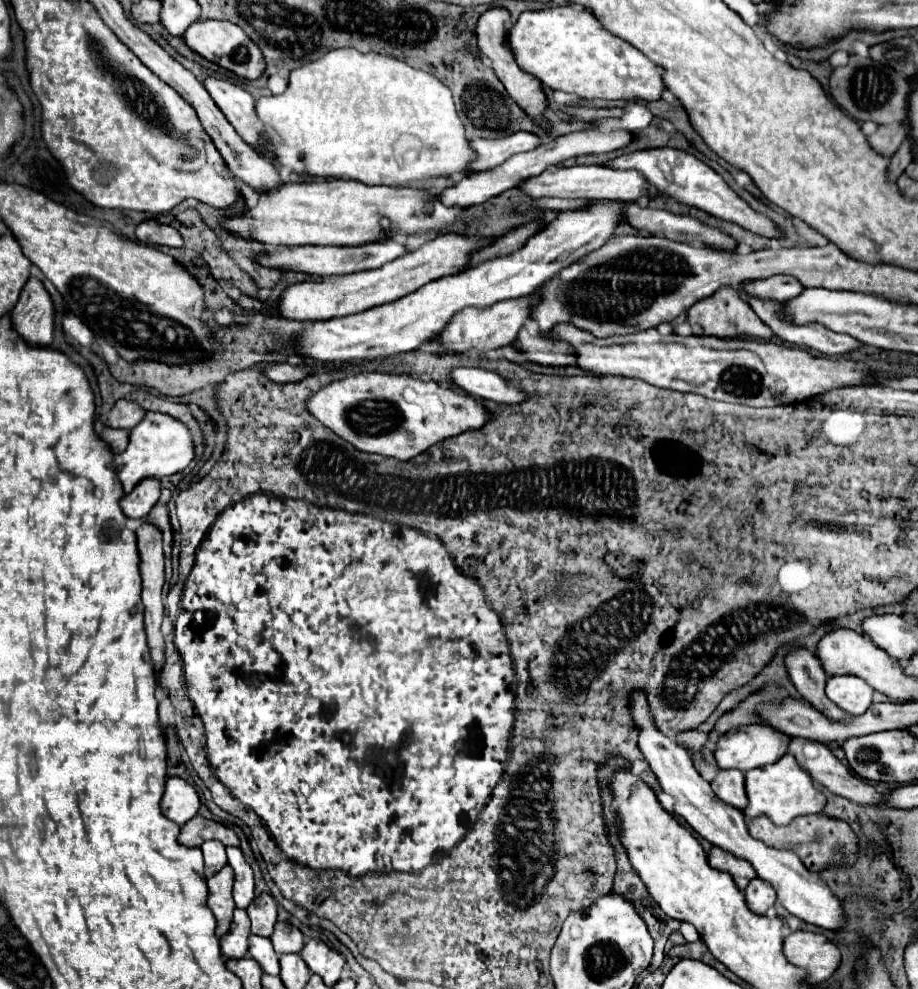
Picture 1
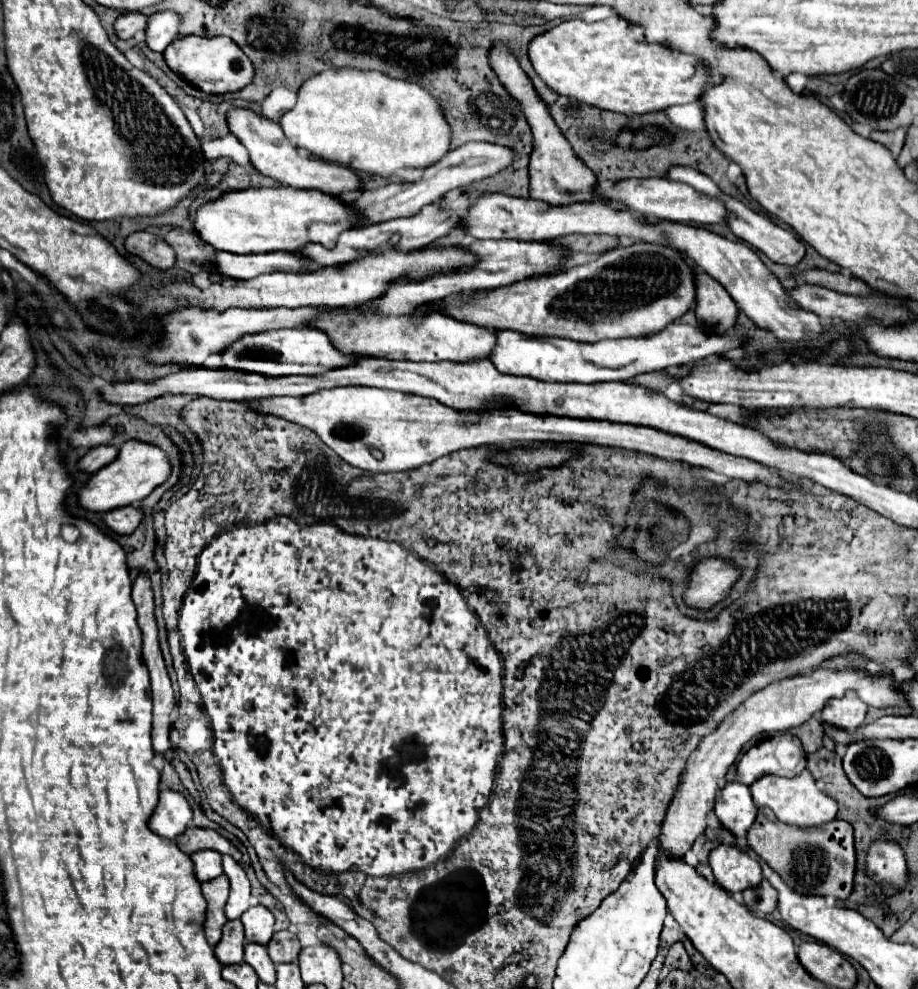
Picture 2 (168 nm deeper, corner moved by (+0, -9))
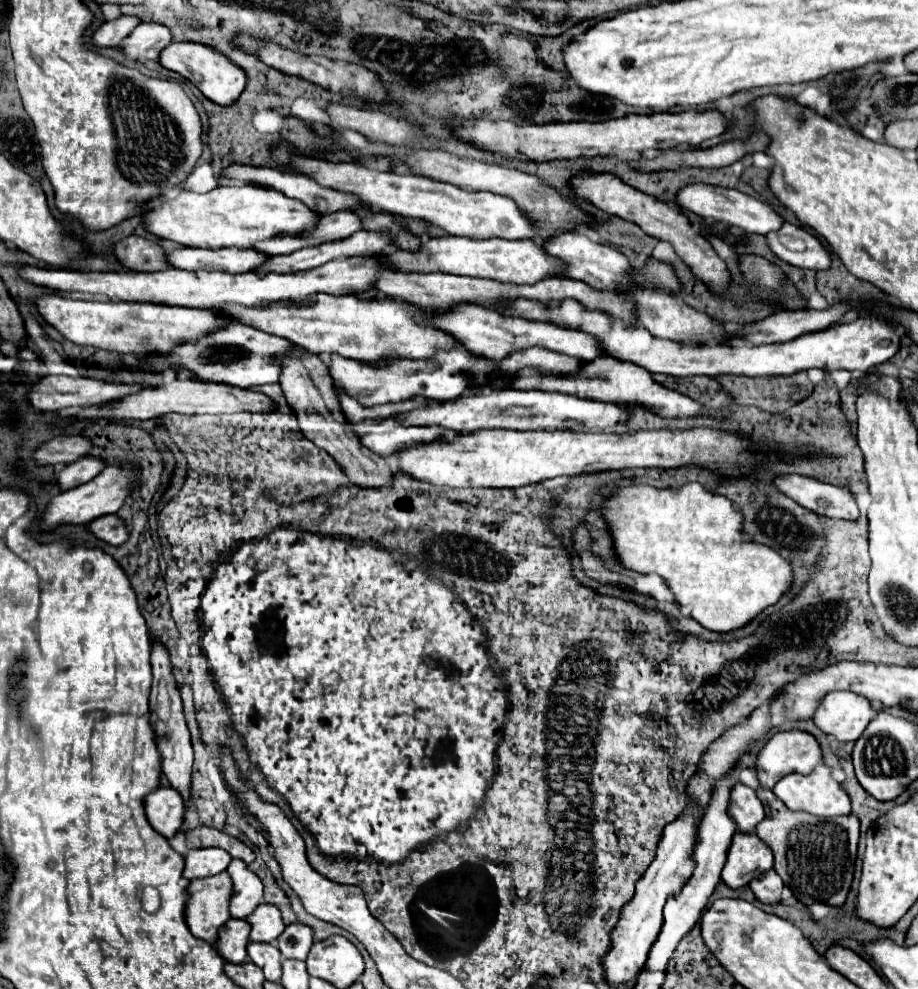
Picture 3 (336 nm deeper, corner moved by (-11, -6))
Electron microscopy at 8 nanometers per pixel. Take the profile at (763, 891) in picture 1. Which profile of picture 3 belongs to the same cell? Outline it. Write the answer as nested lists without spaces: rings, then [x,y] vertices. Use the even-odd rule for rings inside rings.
[[[770,870],[770,872],[766,872],[764,876],[754,878],[754,880],[750,882],[750,888],[752,888],[754,896],[756,896],[762,904],[774,906],[774,904],[778,904],[778,902],[782,900],[780,894],[782,894],[784,884],[782,884],[782,878],[780,878],[774,870]]]

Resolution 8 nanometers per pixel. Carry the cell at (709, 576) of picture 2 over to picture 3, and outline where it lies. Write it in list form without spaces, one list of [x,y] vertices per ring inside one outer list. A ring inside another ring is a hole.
[[[686,484],[682,488],[658,490],[652,486],[628,486],[604,504],[606,522],[610,526],[616,554],[622,564],[642,574],[662,576],[674,592],[674,600],[688,608],[690,616],[704,628],[714,632],[730,632],[750,622],[766,606],[774,604],[792,582],[790,564],[770,546],[742,540],[742,514],[724,498],[710,494],[700,484]]]

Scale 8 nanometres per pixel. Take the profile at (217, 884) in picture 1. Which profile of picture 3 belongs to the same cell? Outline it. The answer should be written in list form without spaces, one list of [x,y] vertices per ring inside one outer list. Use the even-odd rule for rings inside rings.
[[[220,872],[216,876],[208,876],[208,878],[200,878],[200,880],[192,880],[190,882],[190,900],[186,904],[186,922],[190,932],[196,938],[202,938],[210,944],[216,942],[218,938],[218,930],[224,926],[226,920],[230,920],[230,898],[232,898],[232,878],[228,872]]]

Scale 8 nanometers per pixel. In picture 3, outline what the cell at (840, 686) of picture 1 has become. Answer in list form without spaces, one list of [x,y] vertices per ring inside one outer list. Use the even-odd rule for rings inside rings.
[[[832,692],[820,702],[814,722],[838,742],[856,742],[874,716],[874,706],[864,696],[852,692]]]

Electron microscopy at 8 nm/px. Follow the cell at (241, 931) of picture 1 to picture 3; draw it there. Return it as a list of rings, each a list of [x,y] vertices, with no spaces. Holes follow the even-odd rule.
[[[228,920],[218,934],[218,942],[216,948],[220,952],[220,956],[226,962],[232,964],[242,964],[248,954],[246,954],[246,946],[250,942],[250,922],[246,920]]]

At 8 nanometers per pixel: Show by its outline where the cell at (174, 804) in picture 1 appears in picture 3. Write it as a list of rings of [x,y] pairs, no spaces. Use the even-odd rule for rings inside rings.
[[[168,786],[148,794],[148,798],[144,798],[144,808],[152,828],[166,838],[172,838],[184,822],[186,800],[178,790],[172,790]]]

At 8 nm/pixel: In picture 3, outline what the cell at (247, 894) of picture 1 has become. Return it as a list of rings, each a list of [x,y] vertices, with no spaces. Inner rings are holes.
[[[240,860],[230,862],[228,874],[232,876],[232,884],[234,884],[230,914],[232,918],[248,918],[254,912],[254,908],[262,902],[262,882]]]

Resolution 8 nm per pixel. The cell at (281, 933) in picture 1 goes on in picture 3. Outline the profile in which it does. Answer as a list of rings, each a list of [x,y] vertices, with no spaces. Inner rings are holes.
[[[300,922],[286,926],[286,930],[278,936],[278,948],[284,958],[306,960],[312,944],[314,944],[312,928]]]

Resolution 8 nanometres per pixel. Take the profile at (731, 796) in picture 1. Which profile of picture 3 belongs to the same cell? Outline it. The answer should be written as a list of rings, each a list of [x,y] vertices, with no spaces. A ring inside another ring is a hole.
[[[738,782],[730,792],[728,816],[736,822],[740,832],[752,832],[756,824],[764,820],[764,808],[756,796],[756,790]]]

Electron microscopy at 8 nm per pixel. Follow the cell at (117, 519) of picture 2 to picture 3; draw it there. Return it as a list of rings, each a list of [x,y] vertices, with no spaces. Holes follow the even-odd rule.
[[[106,514],[90,522],[90,532],[108,544],[124,544],[128,540],[126,522],[118,514]]]

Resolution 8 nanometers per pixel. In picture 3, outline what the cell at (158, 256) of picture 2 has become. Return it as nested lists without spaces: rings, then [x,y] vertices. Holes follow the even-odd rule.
[[[128,236],[116,242],[114,254],[124,266],[136,272],[156,272],[170,268],[164,248],[142,236]]]

